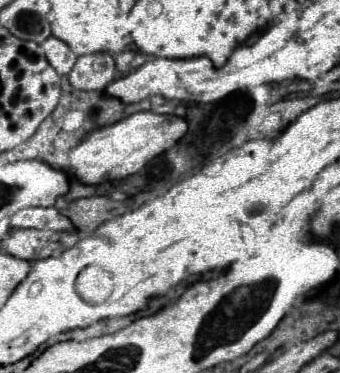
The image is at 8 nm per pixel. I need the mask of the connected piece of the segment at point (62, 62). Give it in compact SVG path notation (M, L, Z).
M49 36L49 38L43 42L41 48L43 48L49 64L51 64L61 76L65 76L65 74L71 72L75 60L77 60L77 54L75 54L63 40L59 40L59 38L55 38L55 36Z

